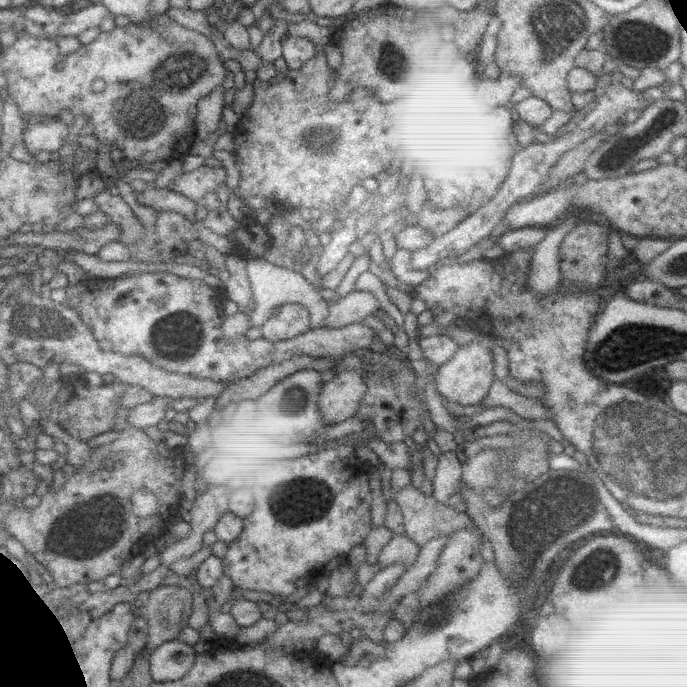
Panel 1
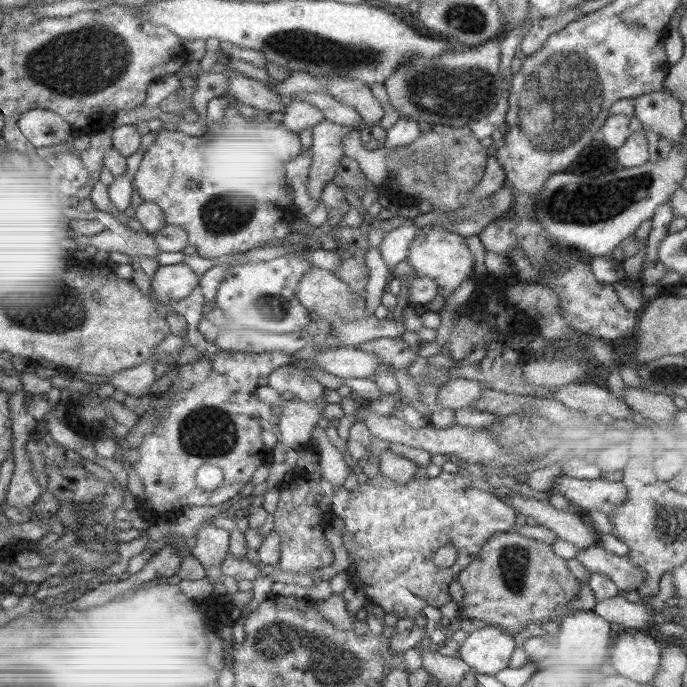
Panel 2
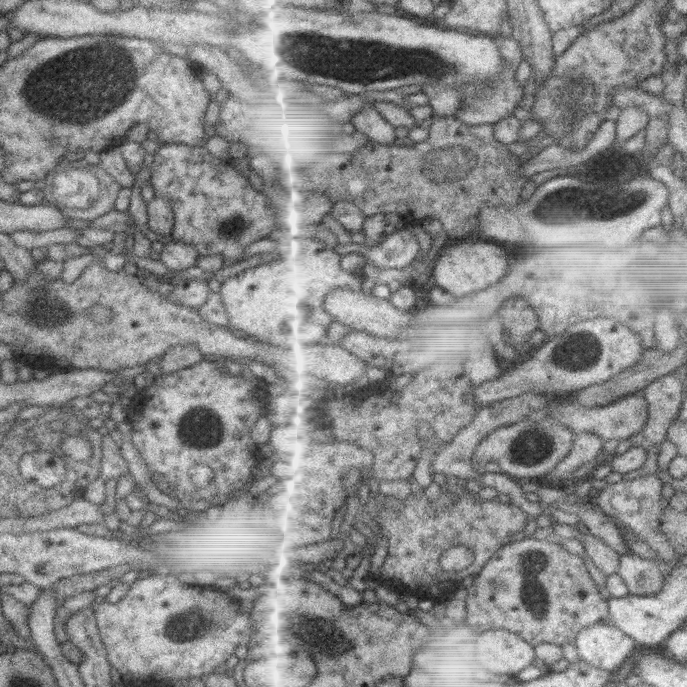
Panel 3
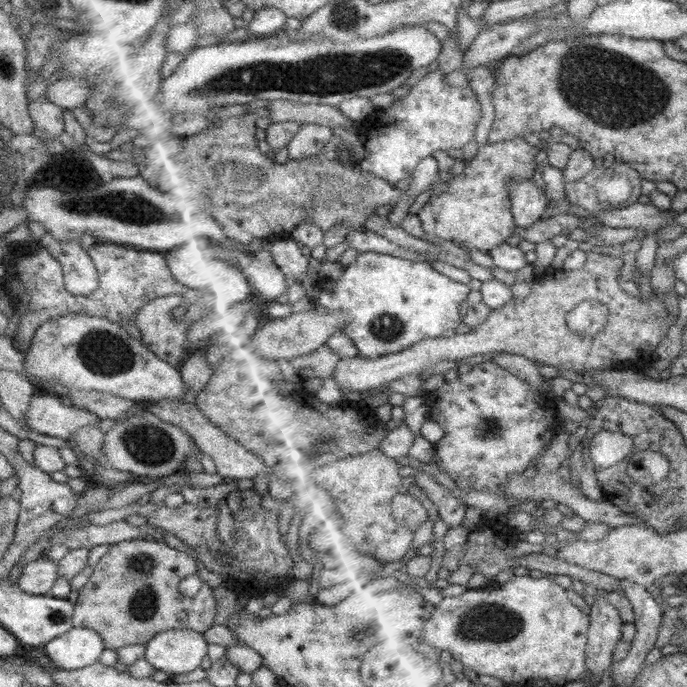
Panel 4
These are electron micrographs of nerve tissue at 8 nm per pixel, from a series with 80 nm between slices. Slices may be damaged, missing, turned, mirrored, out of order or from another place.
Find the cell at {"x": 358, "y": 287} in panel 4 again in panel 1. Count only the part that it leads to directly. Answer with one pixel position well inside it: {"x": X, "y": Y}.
{"x": 287, "y": 412}

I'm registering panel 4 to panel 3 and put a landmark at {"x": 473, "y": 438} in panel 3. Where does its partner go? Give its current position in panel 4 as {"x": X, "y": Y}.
{"x": 210, "y": 438}

